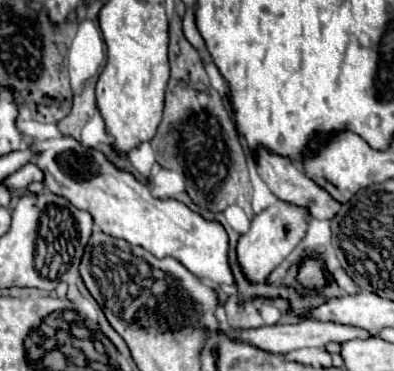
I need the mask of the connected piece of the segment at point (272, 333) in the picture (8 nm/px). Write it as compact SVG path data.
M316 320L262 326L258 330L240 330L240 332L250 344L254 344L266 352L292 352L298 348L326 346L328 342L342 344L346 340L370 336L362 328L342 326L342 324L334 324L334 322L316 322Z

